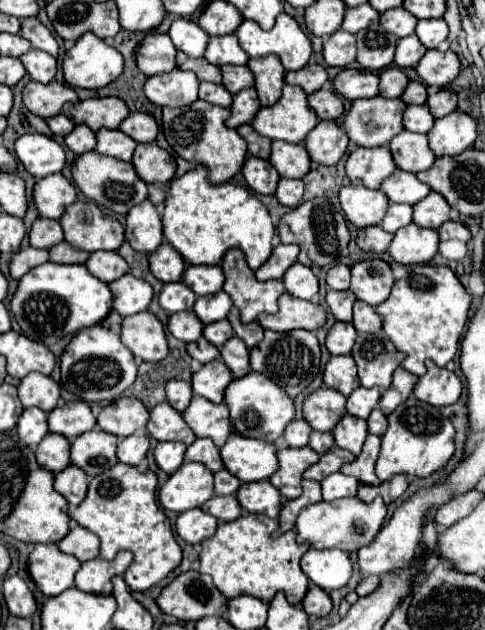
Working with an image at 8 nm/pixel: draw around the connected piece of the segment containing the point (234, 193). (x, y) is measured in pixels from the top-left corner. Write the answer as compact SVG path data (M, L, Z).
M197 167L171 181L171 187L165 199L165 211L163 211L163 235L183 255L187 265L219 265L225 251L237 247L245 253L247 265L255 271L269 259L273 251L271 239L275 235L275 225L269 217L267 207L255 195L251 195L245 187L239 187L233 183L211 185L207 181L205 167Z

